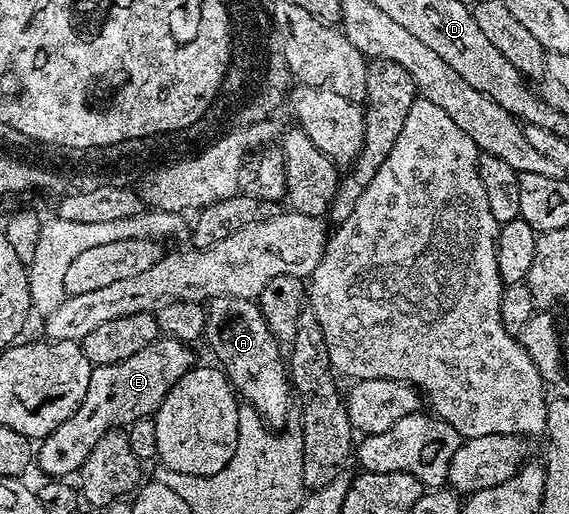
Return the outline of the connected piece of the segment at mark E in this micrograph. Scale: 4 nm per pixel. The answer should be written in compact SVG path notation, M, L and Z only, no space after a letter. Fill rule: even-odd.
M167 334L116 364L94 365L89 378L89 390L85 390L85 398L77 410L73 410L65 422L38 441L37 468L39 464L40 470L47 472L43 474L78 473L89 450L104 433L158 412L159 403L166 398L169 390L196 363L194 354L187 348L190 347L184 341Z

